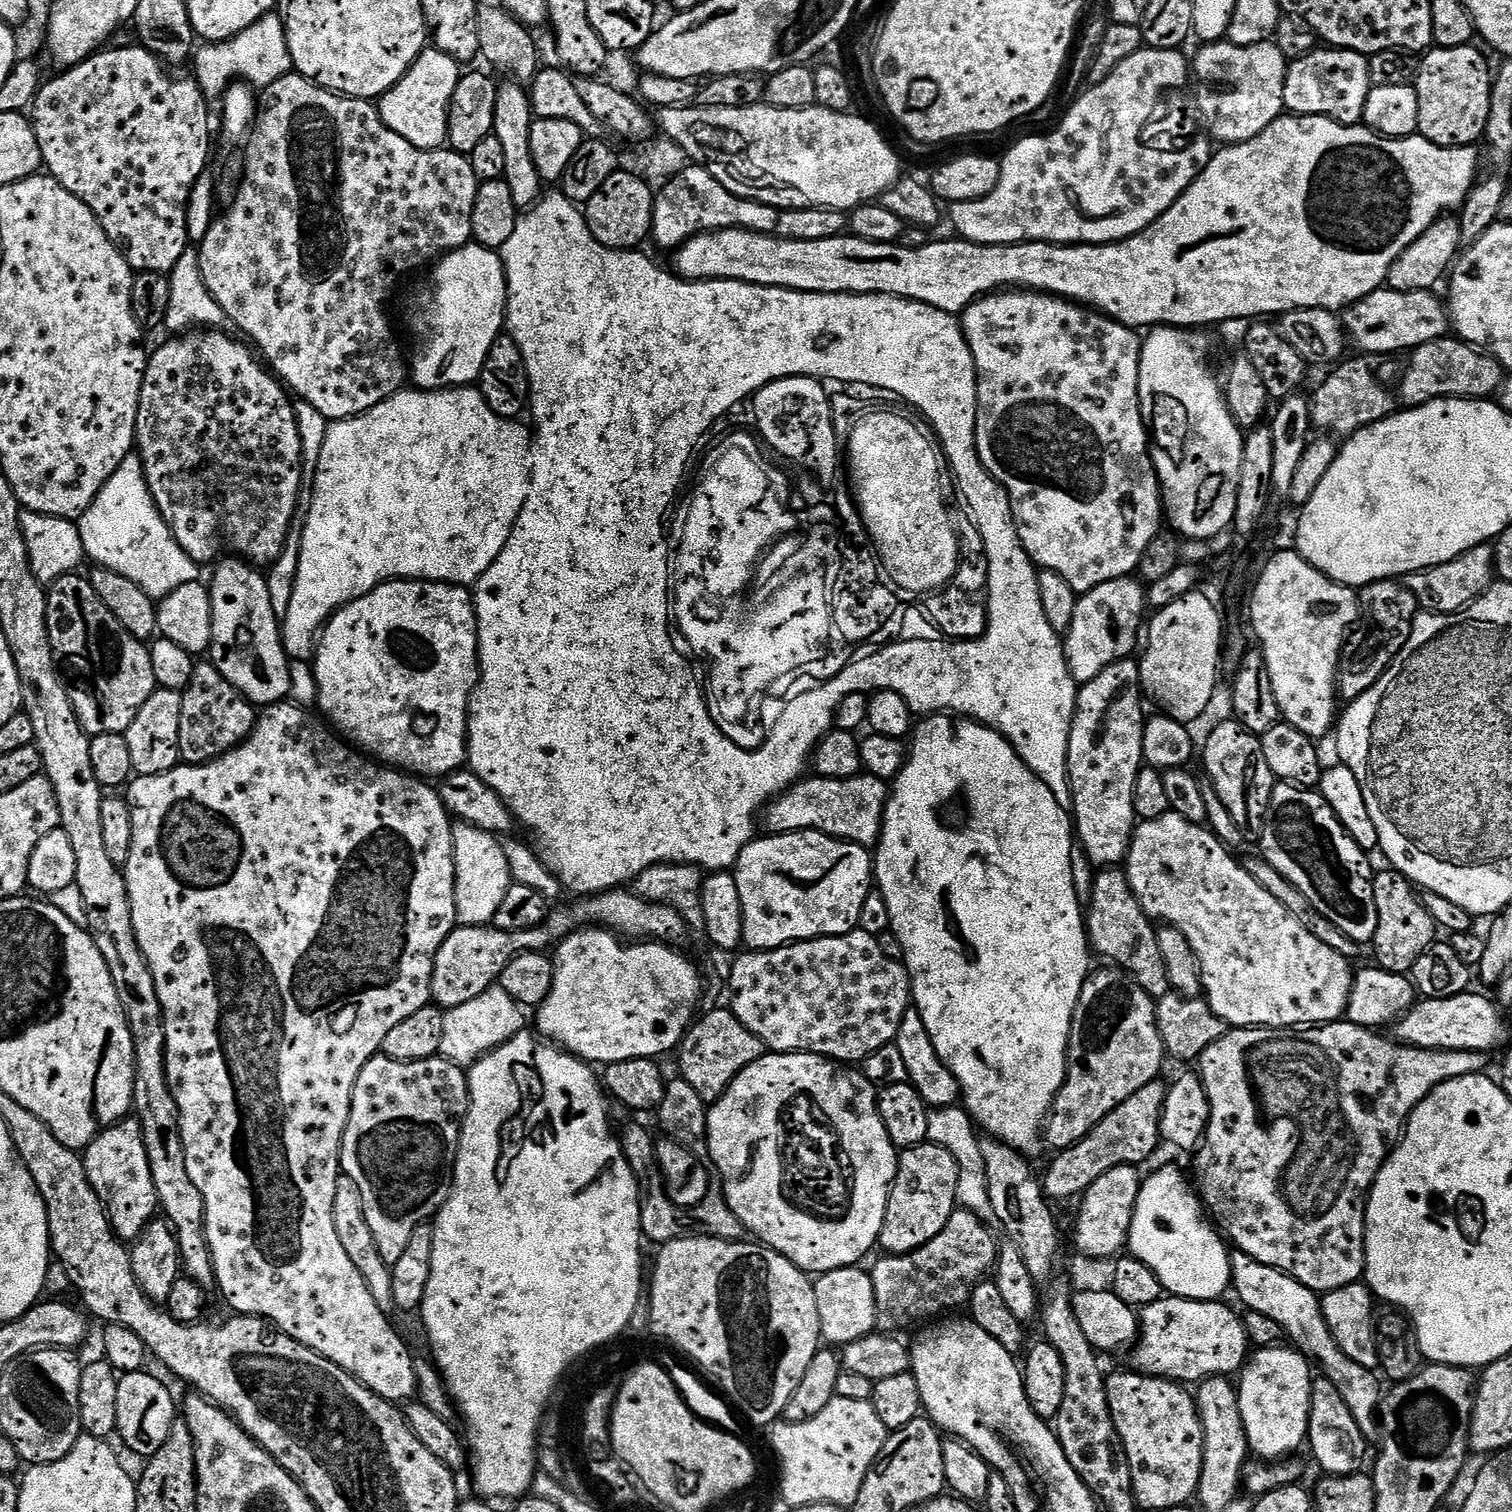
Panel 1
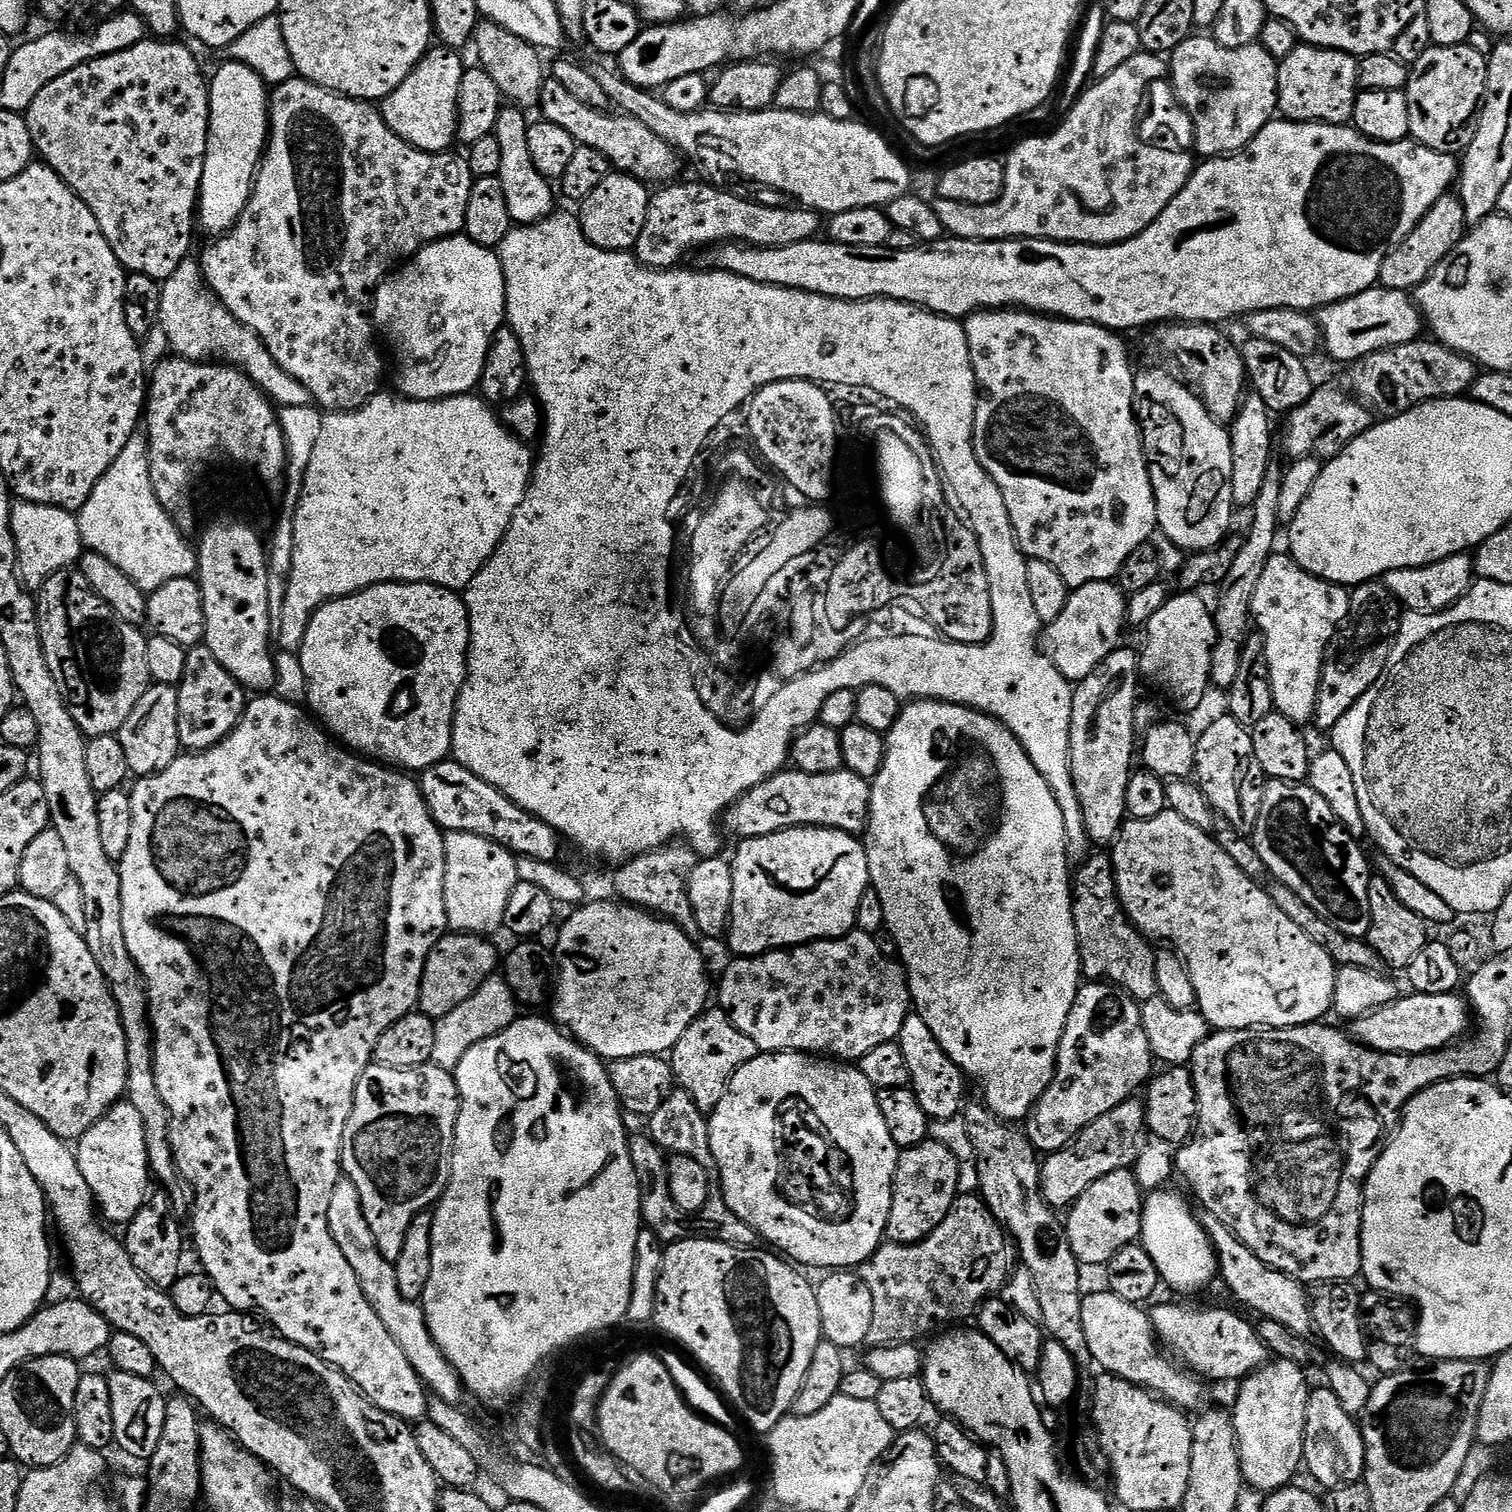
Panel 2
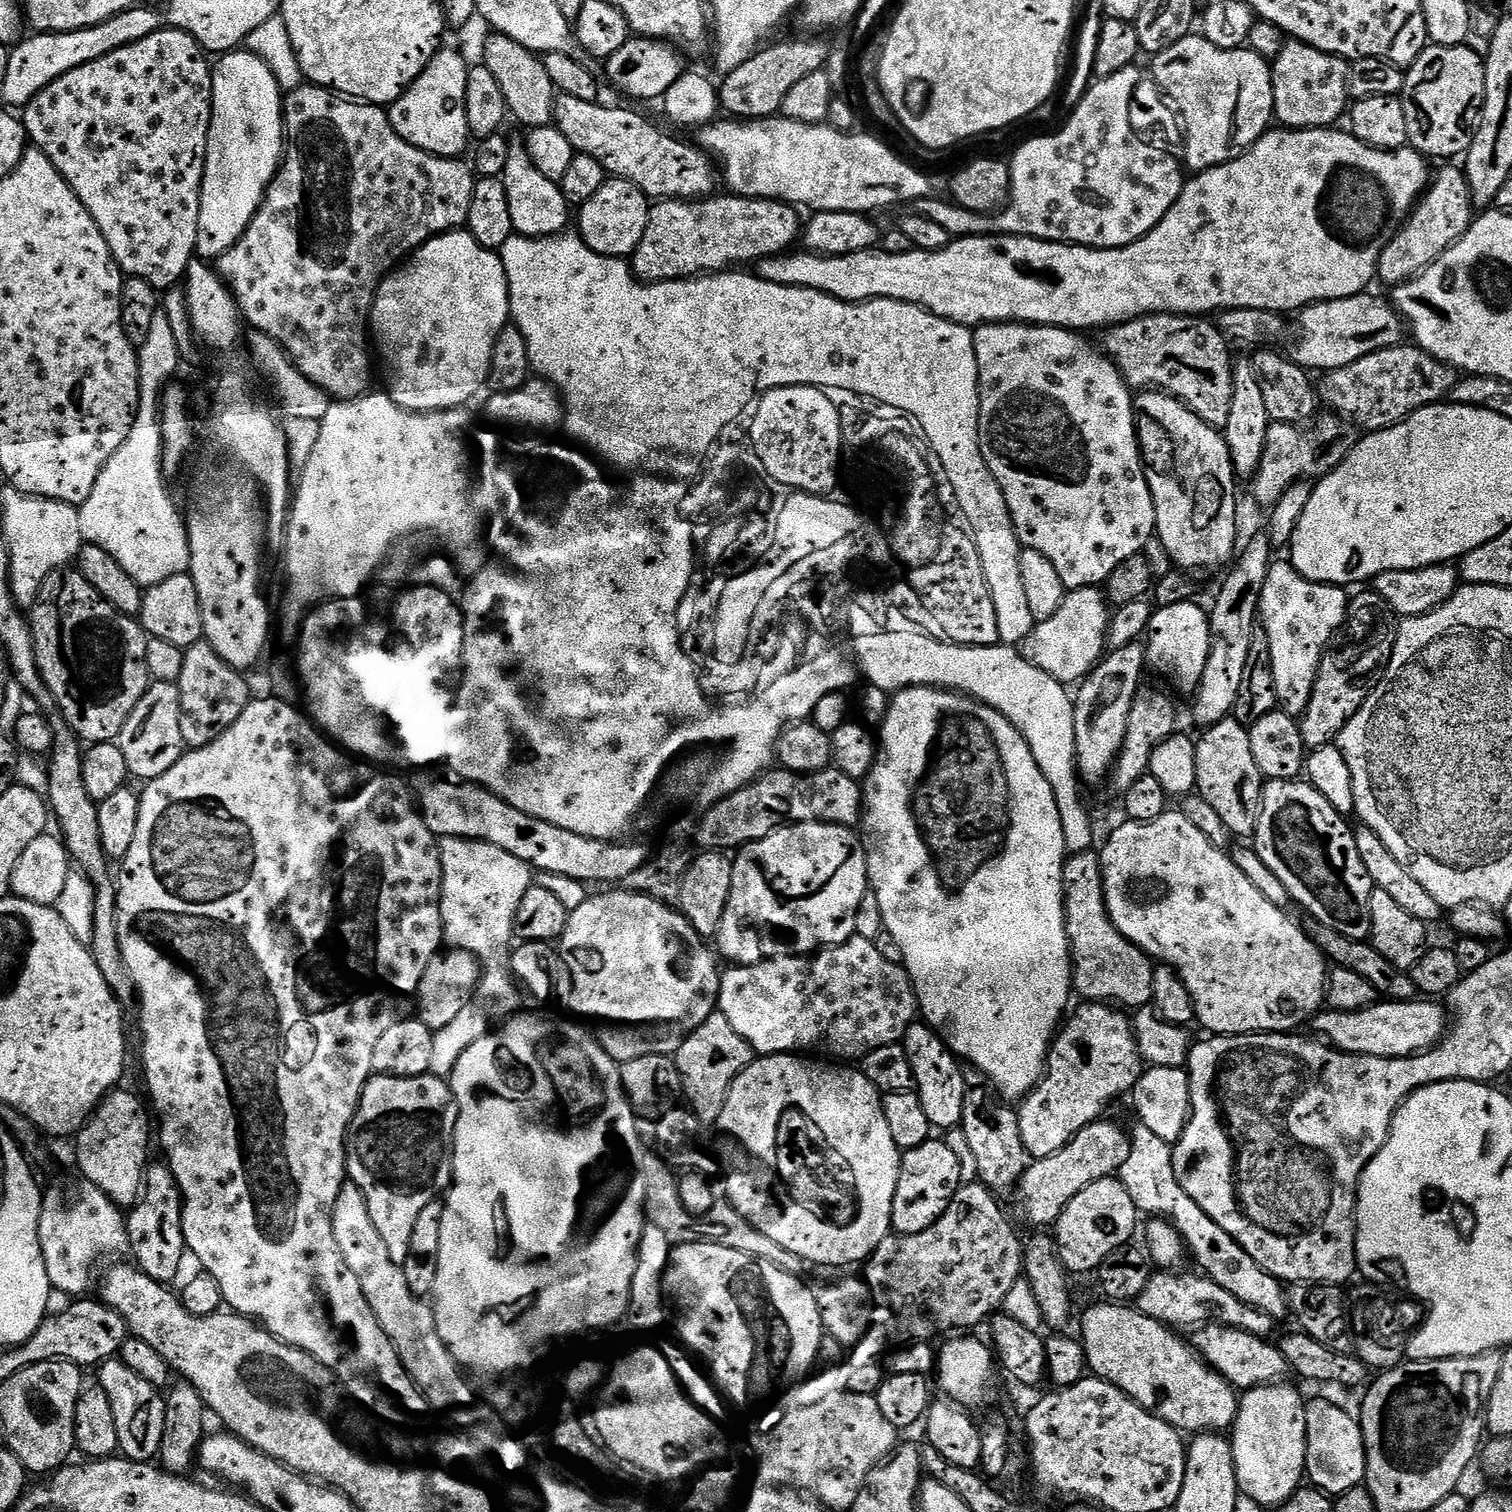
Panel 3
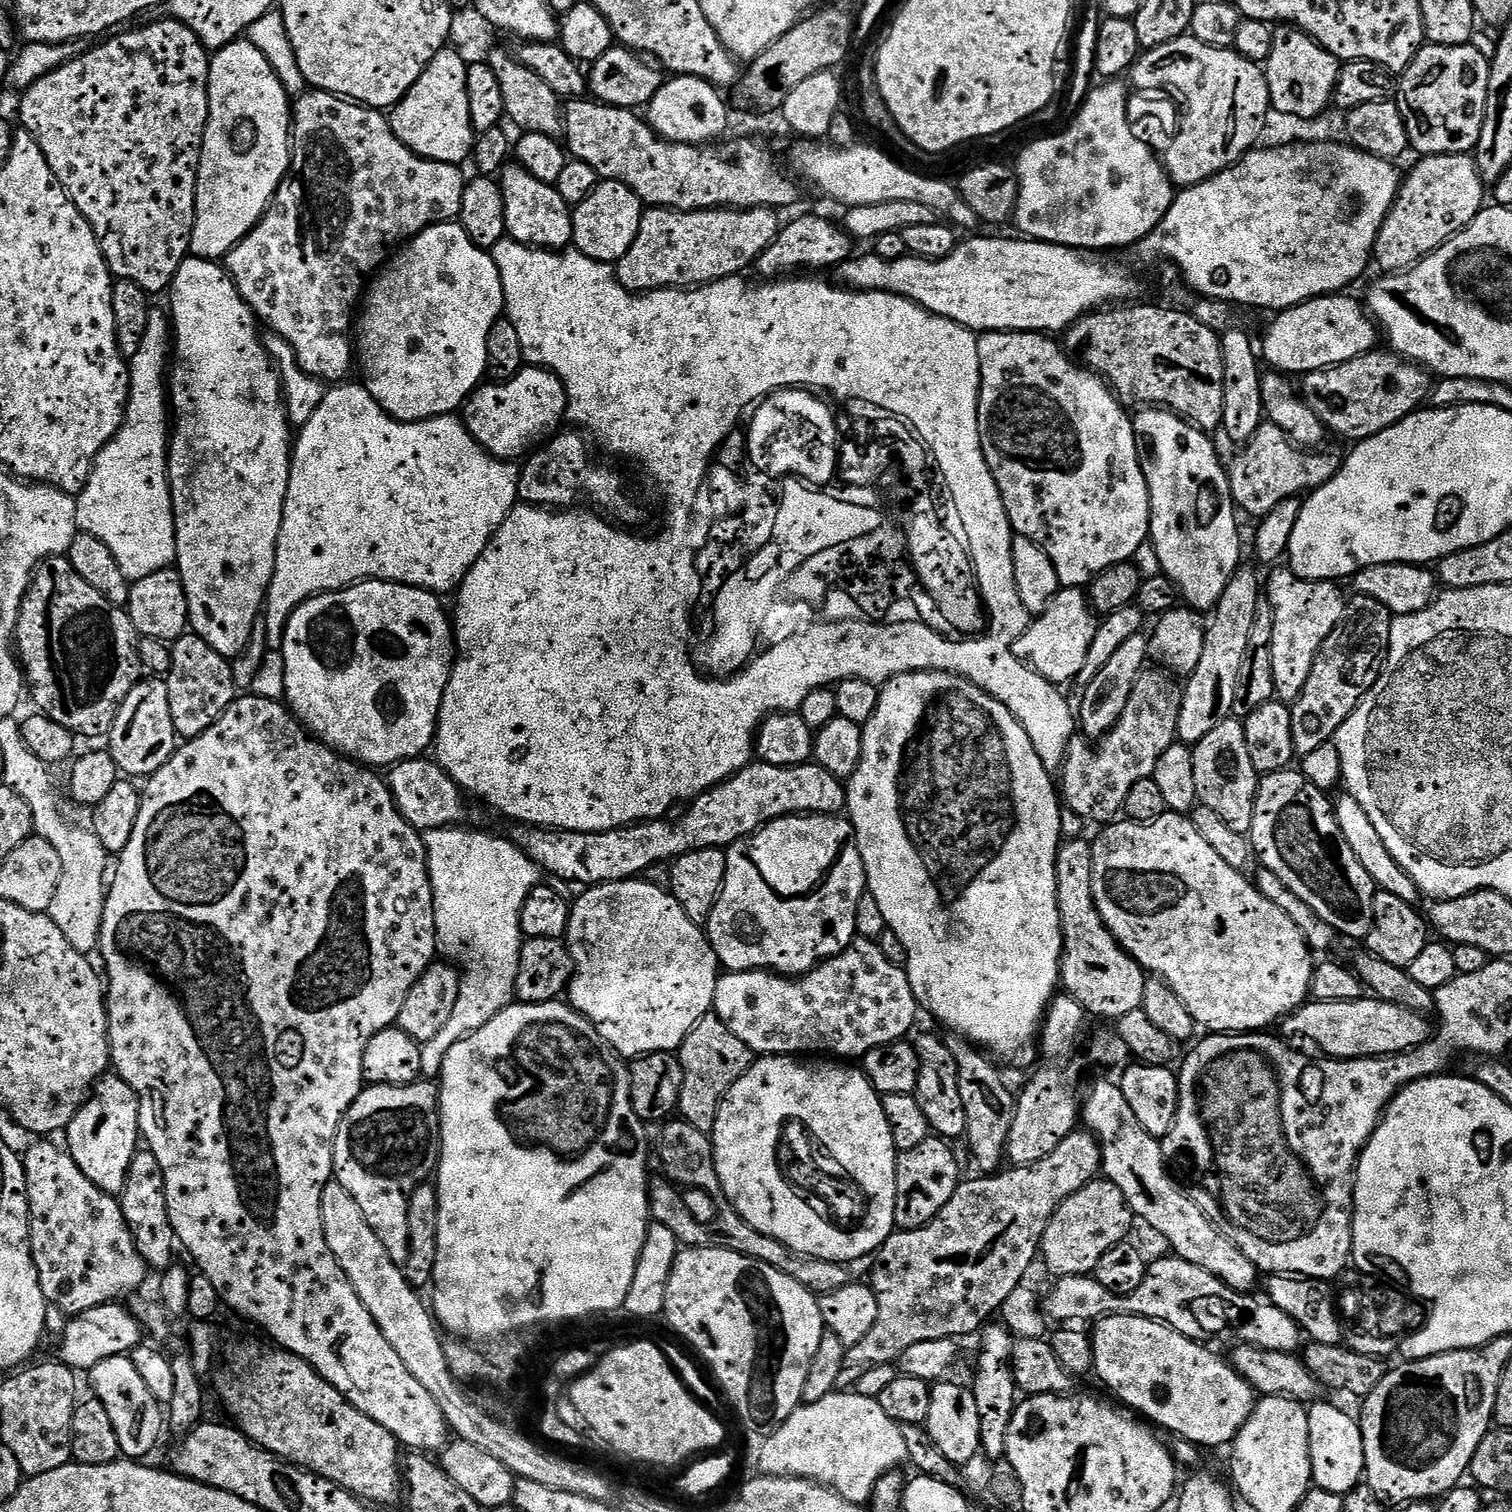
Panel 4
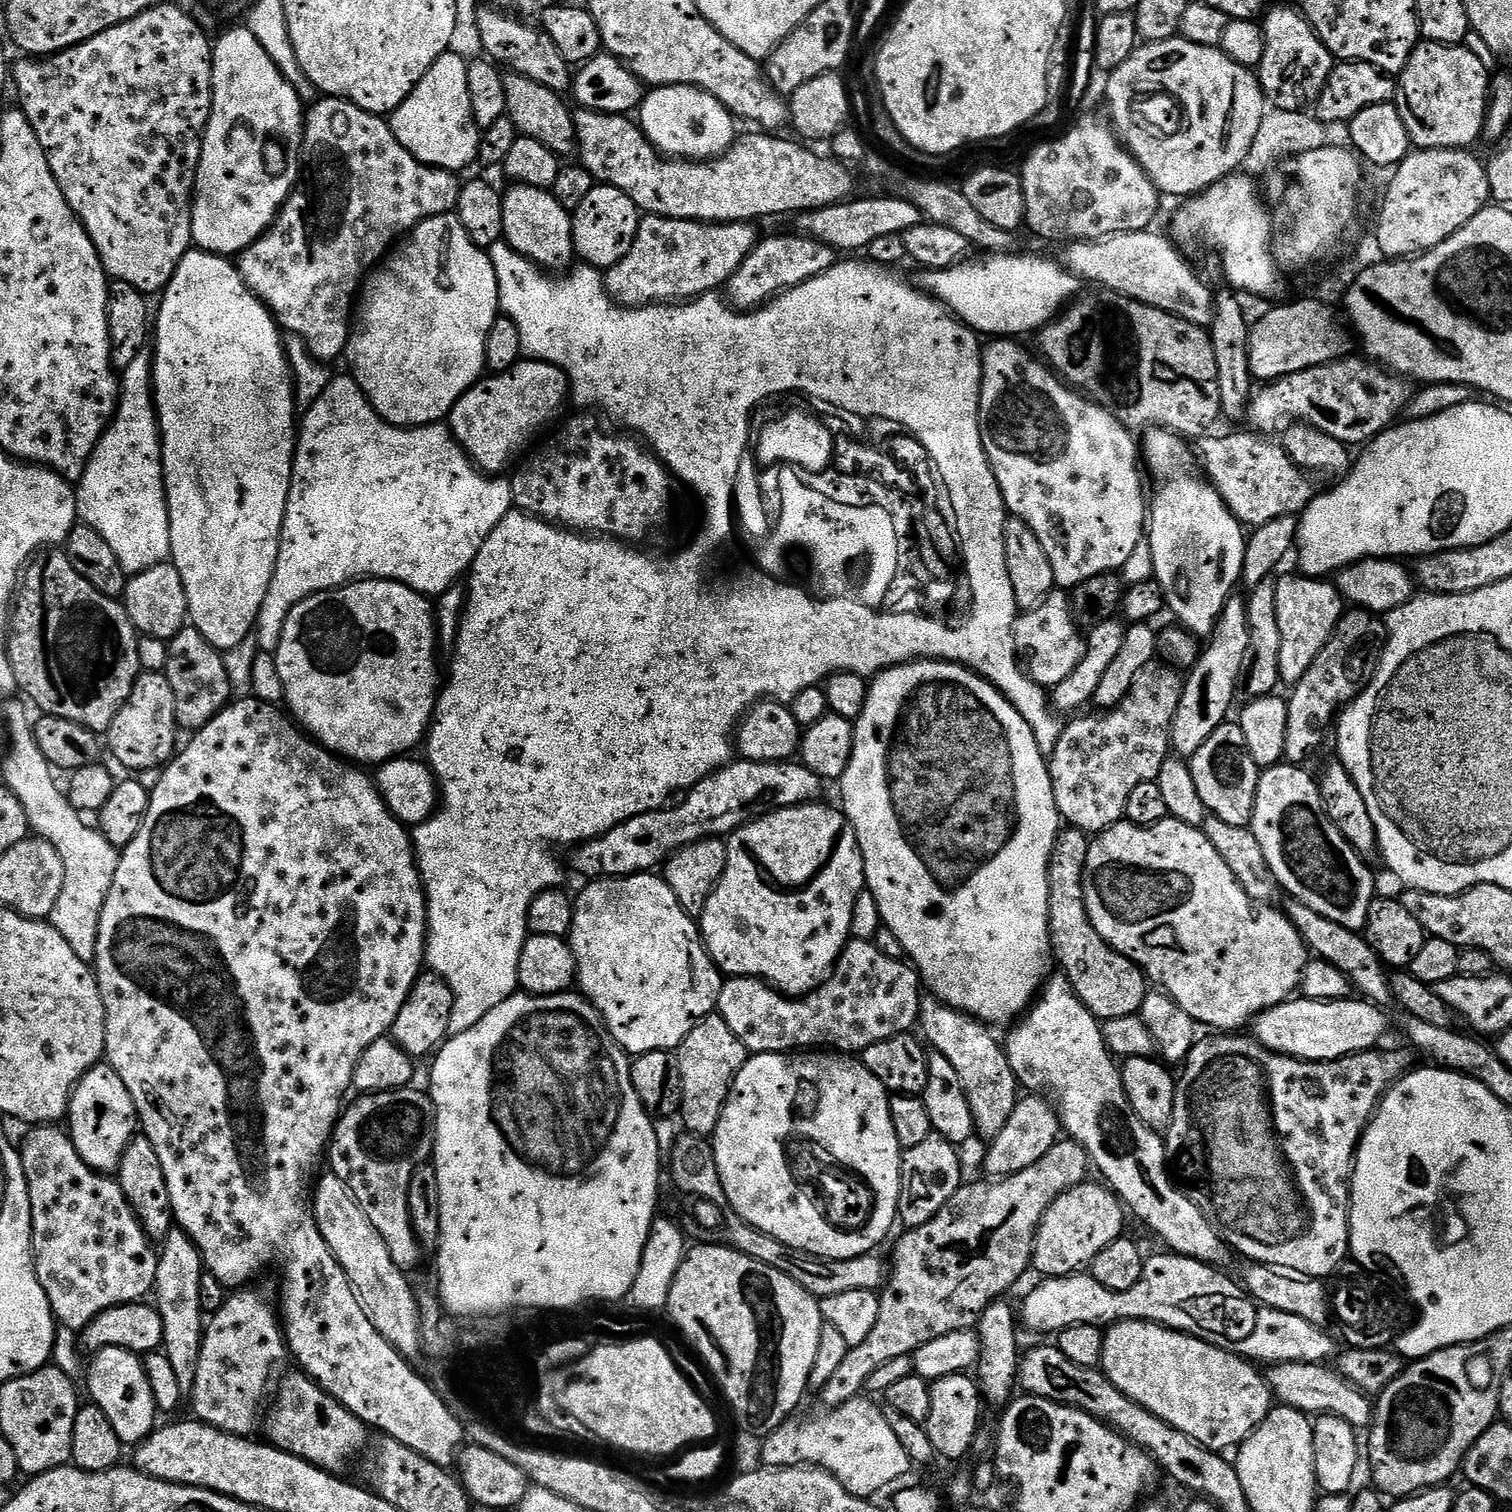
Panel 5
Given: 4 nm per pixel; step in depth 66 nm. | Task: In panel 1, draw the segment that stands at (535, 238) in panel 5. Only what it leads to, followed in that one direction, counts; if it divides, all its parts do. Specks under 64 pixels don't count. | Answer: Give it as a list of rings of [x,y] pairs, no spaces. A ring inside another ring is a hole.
[[[519,82],[501,83],[496,89],[492,135],[498,138],[498,142],[502,142],[506,161],[506,170],[502,178],[510,186],[510,194],[520,210],[531,208],[542,195],[542,181],[534,166],[534,154],[530,154],[530,130],[533,119],[529,89]]]

